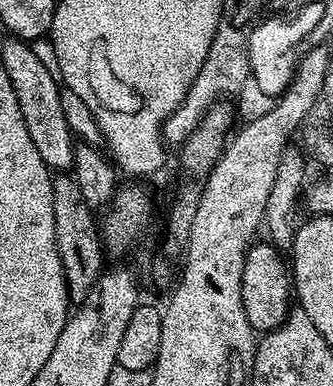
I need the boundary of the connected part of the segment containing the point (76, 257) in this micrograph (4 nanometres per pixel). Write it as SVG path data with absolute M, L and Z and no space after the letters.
M59 175L51 182L53 187L53 231L57 239L57 251L61 255L61 267L65 271L67 296L72 302L83 301L89 295L89 287L104 272L105 250L101 240L101 229L97 217L85 203L85 198L77 188L74 176Z

